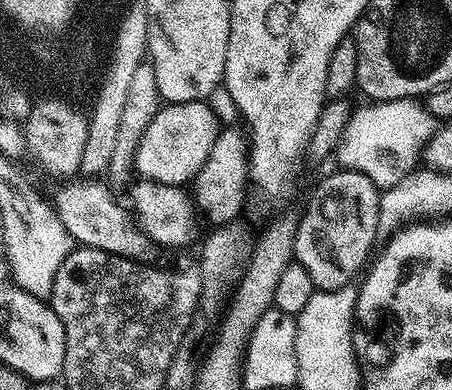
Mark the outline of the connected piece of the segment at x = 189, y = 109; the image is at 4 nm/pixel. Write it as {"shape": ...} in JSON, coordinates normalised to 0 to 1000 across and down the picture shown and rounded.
{"shape":[[[427,256],[416,264],[367,267],[350,279],[345,303],[330,315],[319,354],[305,377],[299,433],[316,459],[345,464],[350,472],[389,474],[394,479],[414,474],[427,464],[458,413],[460,392],[476,372],[476,359],[487,336],[487,303],[458,259]]]}

